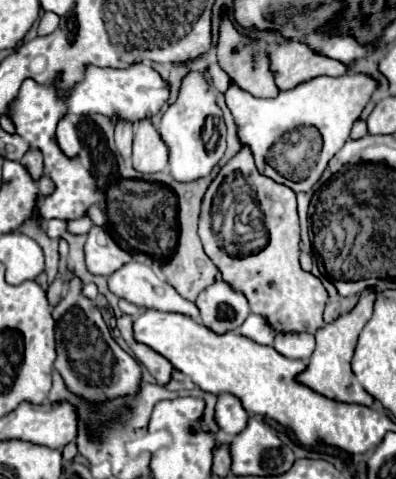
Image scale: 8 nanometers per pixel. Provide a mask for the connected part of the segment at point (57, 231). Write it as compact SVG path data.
M50 219L46 223L46 235L52 239L58 239L60 235L64 235L64 231L66 231L66 221L62 219Z

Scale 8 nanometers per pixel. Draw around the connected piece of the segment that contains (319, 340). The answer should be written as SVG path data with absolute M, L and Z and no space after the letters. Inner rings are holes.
M366 289L360 295L358 303L352 311L340 315L332 325L324 325L322 329L316 331L316 335L314 335L316 349L314 349L312 357L308 359L308 369L298 377L300 383L304 383L312 391L316 391L328 399L334 399L334 401L372 405L372 401L374 401L372 395L368 395L364 391L364 387L360 387L360 383L356 383L356 375L352 375L352 355L354 355L354 347L356 347L360 331L372 317L374 301L376 301L376 289Z

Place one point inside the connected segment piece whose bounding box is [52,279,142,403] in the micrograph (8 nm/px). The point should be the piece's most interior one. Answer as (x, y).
(94, 366)

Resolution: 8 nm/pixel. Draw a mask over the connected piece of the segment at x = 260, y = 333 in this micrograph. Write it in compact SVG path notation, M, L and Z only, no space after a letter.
M250 315L238 333L260 345L272 345L272 341L274 341L274 331L262 315Z

